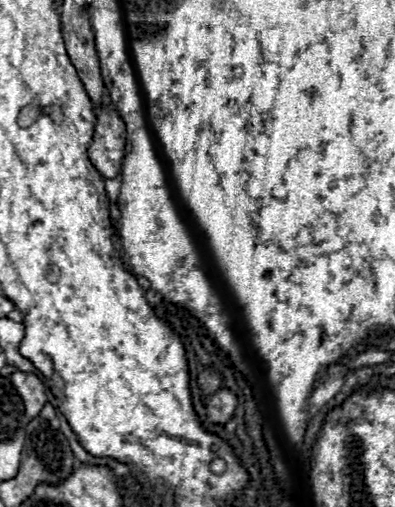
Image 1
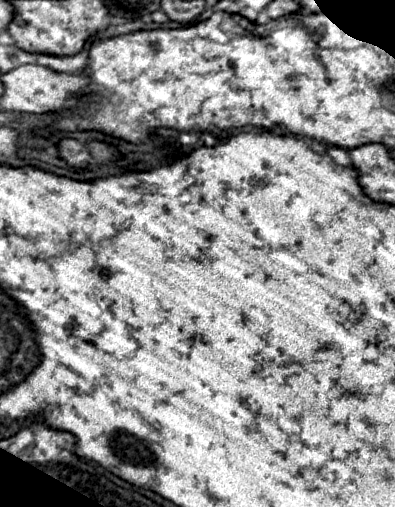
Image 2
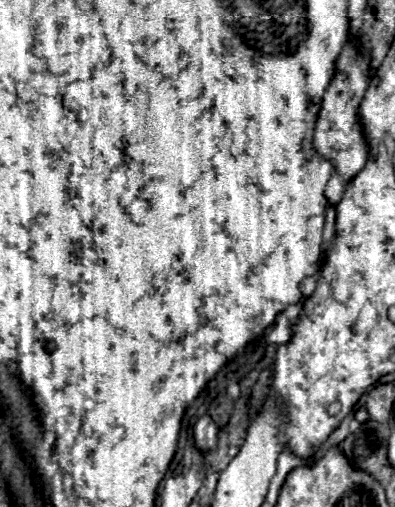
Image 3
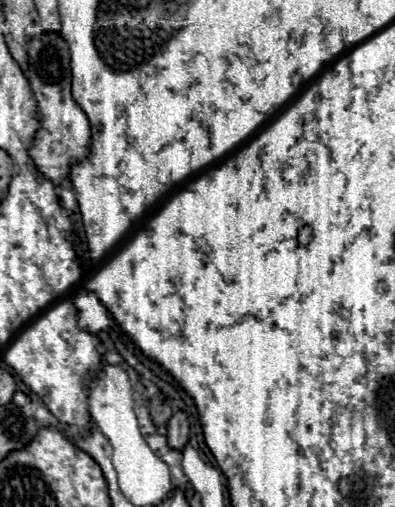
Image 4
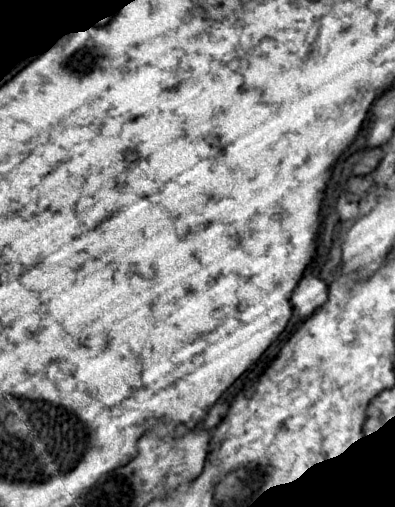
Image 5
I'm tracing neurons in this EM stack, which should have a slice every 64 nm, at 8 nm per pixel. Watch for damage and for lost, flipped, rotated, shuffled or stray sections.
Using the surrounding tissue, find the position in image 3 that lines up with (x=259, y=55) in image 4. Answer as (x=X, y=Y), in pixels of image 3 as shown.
(x=147, y=43)

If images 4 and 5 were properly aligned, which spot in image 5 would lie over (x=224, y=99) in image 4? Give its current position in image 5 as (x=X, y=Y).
(x=49, y=330)

